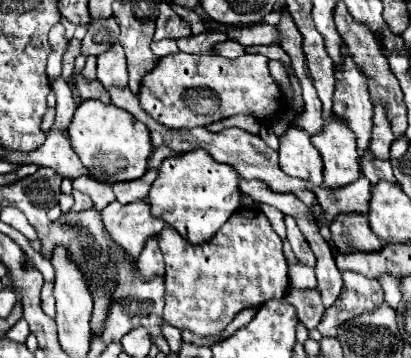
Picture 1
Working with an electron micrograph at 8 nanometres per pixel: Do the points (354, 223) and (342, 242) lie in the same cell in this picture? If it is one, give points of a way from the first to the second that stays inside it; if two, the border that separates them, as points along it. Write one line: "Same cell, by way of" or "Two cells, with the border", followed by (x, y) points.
Same cell, by way of (354, 236)

